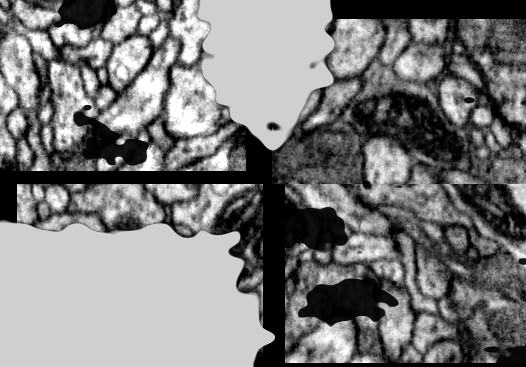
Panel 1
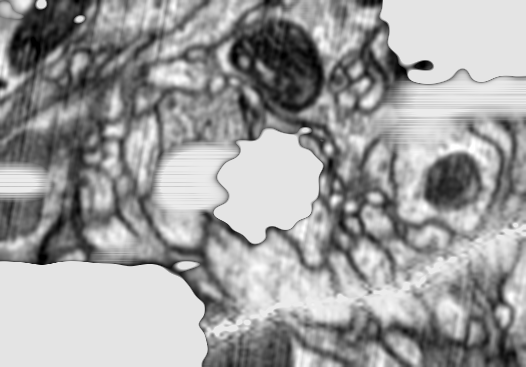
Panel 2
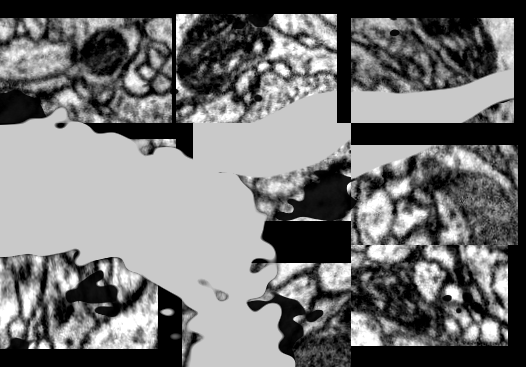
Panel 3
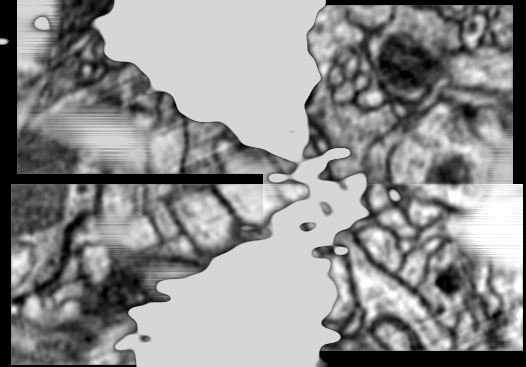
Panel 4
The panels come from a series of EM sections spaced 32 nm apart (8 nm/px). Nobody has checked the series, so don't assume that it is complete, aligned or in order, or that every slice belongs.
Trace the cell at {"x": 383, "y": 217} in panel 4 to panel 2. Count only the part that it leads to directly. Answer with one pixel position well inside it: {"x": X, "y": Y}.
{"x": 399, "y": 251}

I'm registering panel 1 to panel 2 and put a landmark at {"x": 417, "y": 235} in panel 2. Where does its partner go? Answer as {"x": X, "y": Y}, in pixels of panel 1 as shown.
{"x": 82, "y": 34}

